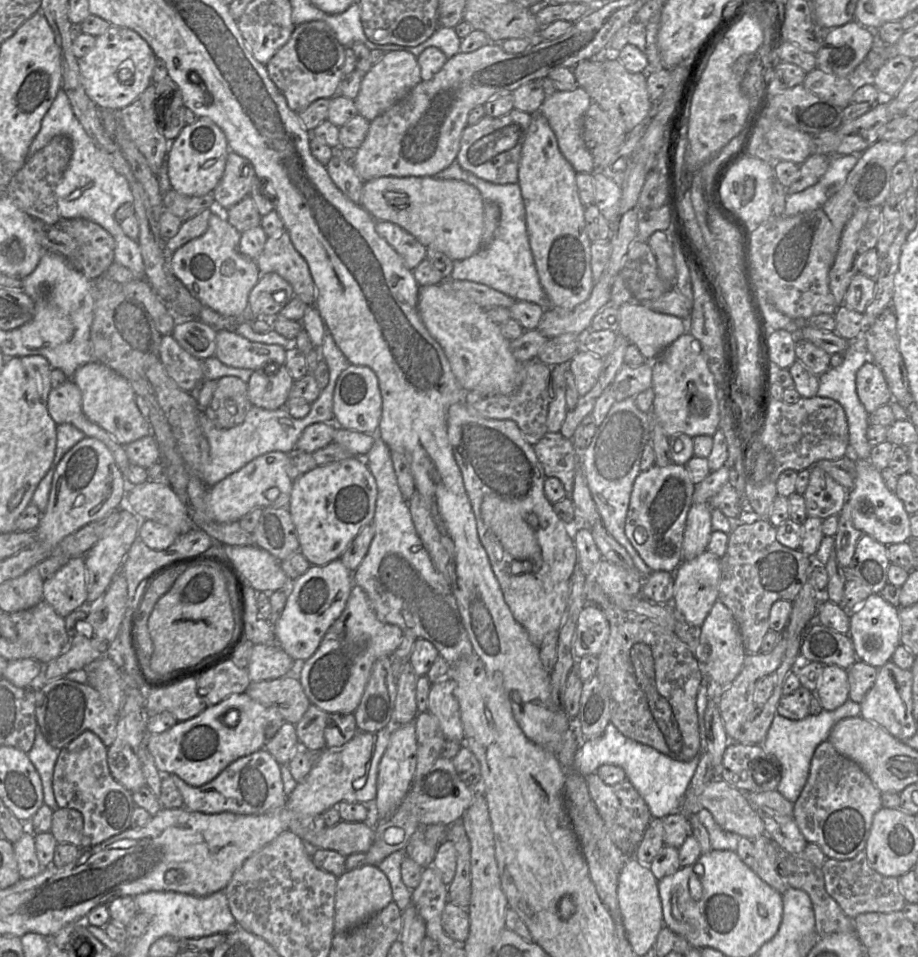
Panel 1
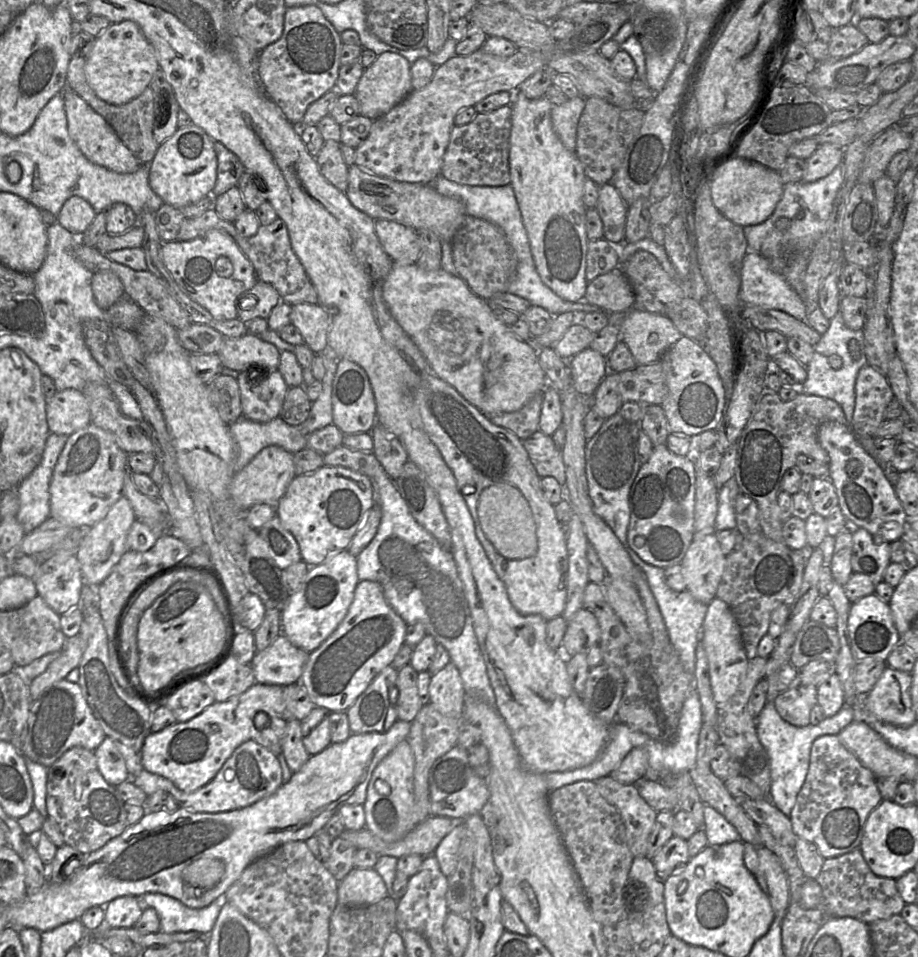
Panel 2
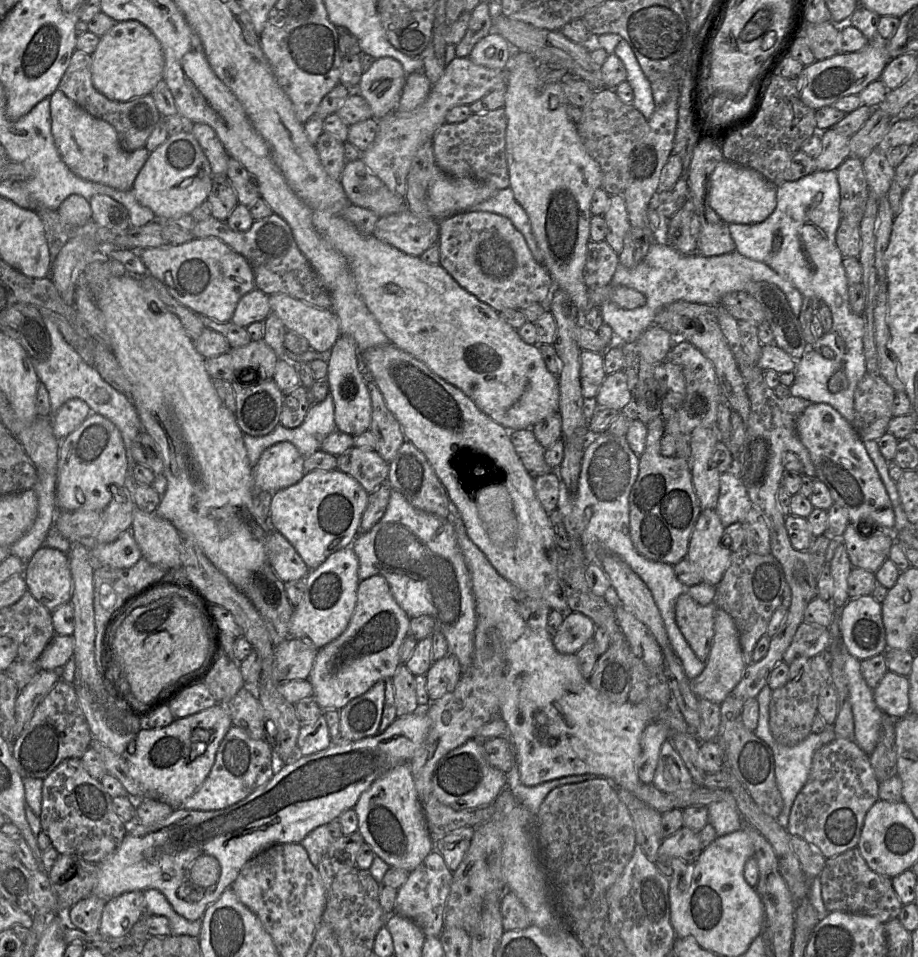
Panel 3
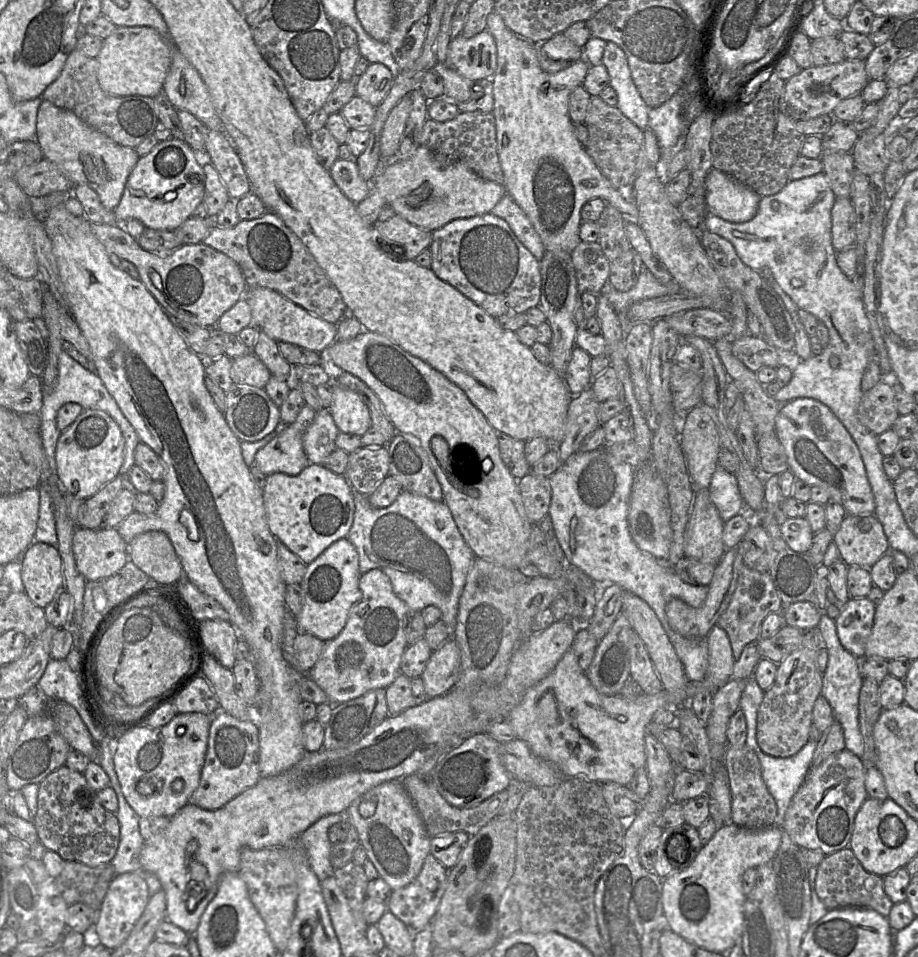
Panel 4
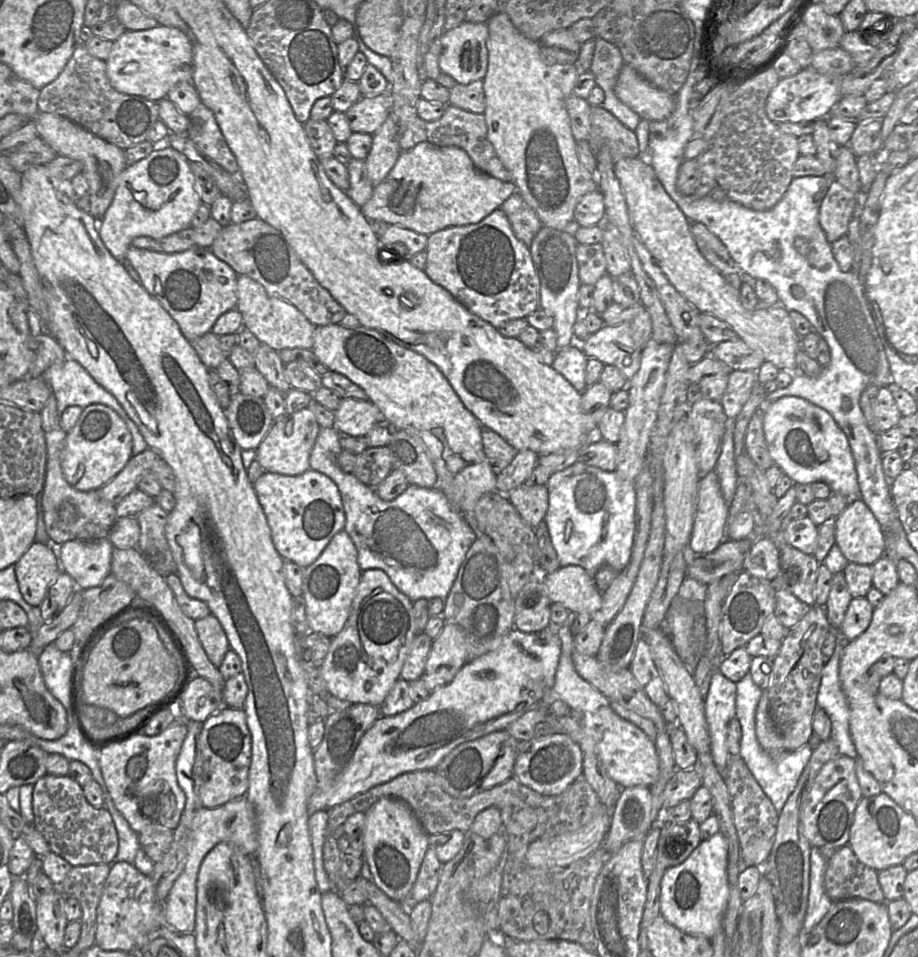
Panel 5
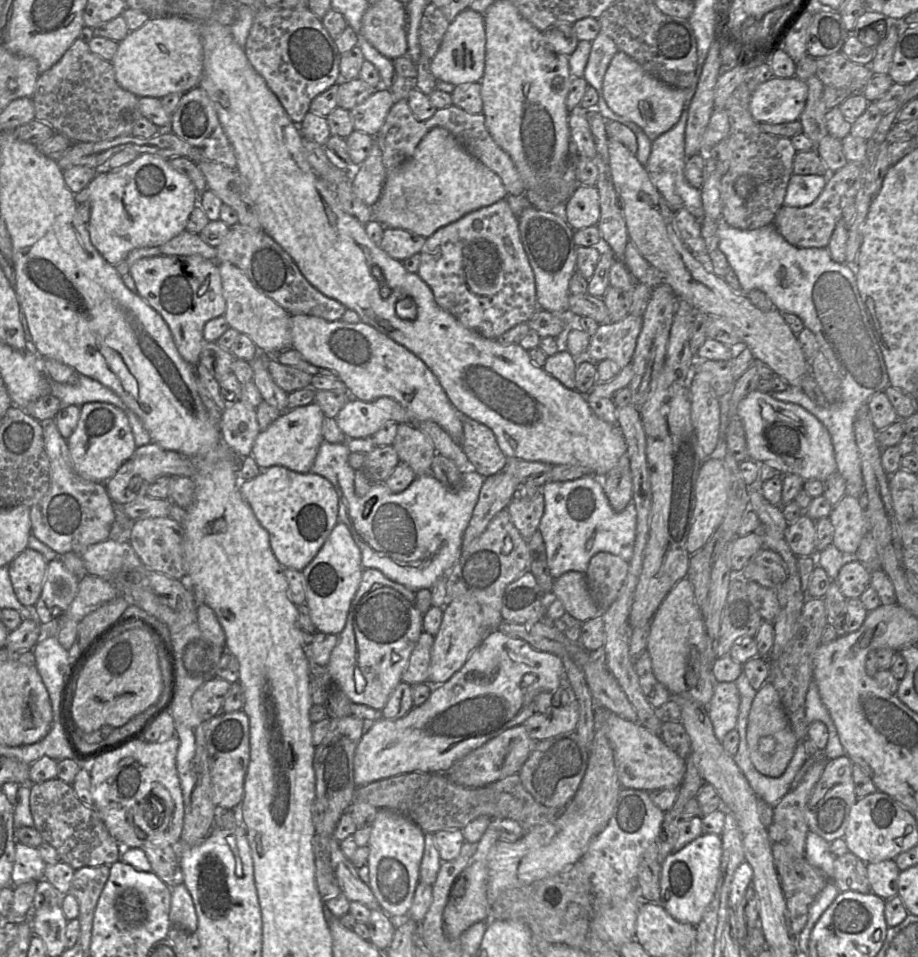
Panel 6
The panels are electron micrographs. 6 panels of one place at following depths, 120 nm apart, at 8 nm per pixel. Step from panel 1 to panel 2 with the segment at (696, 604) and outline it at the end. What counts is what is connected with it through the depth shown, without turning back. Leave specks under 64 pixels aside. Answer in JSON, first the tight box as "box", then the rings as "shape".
{"box":[680,532,726,605],"shape":[[[716,532],[695,534],[680,565],[686,590],[697,601],[708,605],[716,598],[726,566]]]}

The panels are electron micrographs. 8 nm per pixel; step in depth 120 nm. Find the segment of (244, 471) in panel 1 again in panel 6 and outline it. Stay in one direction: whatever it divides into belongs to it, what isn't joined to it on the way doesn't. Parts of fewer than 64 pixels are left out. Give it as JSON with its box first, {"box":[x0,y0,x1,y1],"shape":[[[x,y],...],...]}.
{"box":[249,402,324,473],"shape":[[[314,402],[283,411],[268,428],[260,431],[249,456],[252,456],[260,467],[260,472],[261,469],[272,466],[283,466],[299,473],[311,472],[319,446],[323,441],[322,422],[324,417],[324,413]]]}

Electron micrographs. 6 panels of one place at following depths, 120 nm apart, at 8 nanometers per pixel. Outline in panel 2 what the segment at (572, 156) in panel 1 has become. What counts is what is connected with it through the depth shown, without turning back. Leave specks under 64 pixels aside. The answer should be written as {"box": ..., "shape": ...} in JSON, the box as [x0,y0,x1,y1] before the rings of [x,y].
{"box":[551,96,585,152],"shape":[[[583,96],[571,98],[561,105],[553,105],[551,120],[554,131],[570,151],[576,152],[578,122],[585,108]]]}

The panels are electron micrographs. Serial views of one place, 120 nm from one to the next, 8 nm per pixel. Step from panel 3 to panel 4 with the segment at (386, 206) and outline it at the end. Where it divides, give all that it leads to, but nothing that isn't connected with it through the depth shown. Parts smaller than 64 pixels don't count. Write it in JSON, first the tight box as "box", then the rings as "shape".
{"box":[329,159,370,204],"shape":[[[337,159],[329,170],[340,191],[353,203],[358,204],[370,192],[370,182],[364,180],[354,160]]]}

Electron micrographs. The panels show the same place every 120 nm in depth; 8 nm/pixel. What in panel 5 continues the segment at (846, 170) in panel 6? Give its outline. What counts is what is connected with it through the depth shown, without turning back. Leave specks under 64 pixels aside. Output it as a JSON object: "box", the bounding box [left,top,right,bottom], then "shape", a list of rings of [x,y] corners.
{"box":[819,178,857,244],"shape":[[[832,178],[819,210],[819,223],[830,244],[846,236],[856,206],[857,195]]]}

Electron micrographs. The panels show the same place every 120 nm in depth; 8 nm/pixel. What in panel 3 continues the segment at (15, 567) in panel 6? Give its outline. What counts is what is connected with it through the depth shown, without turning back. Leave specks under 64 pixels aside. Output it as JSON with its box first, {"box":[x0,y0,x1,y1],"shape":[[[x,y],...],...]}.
{"box":[24,545,72,613],"shape":[[[45,545],[26,564],[24,578],[27,590],[51,613],[72,596],[72,576],[68,553]]]}

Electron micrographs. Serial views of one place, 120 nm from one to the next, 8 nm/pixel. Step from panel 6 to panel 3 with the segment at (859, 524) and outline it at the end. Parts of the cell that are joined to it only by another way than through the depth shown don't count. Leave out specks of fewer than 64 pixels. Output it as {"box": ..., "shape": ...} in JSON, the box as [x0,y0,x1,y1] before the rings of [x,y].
{"box":[841,523,894,573],"shape":[[[849,523],[841,537],[844,543],[851,564],[855,568],[861,568],[866,571],[875,573],[880,566],[888,559],[890,548],[894,541],[893,532],[873,532],[872,534],[865,534],[865,536],[858,533],[858,523]]]}

